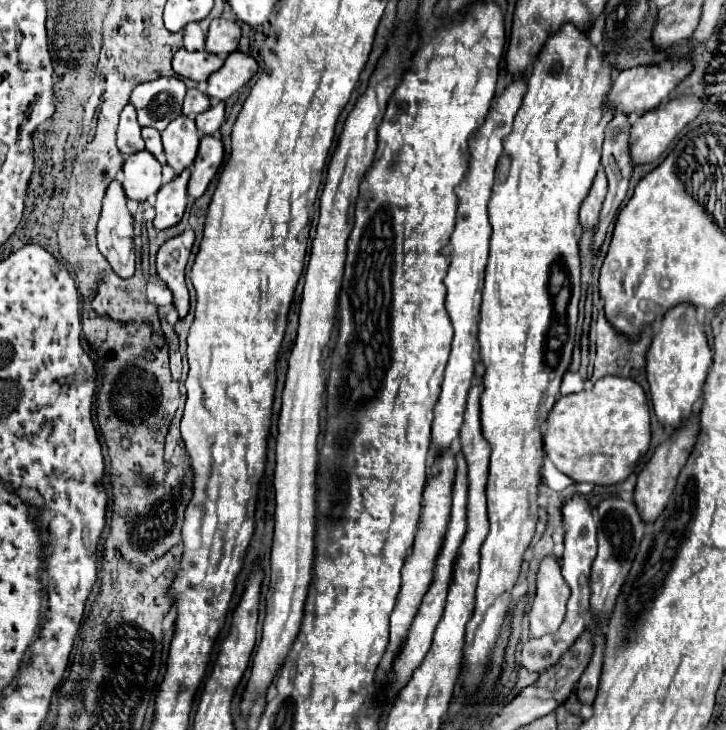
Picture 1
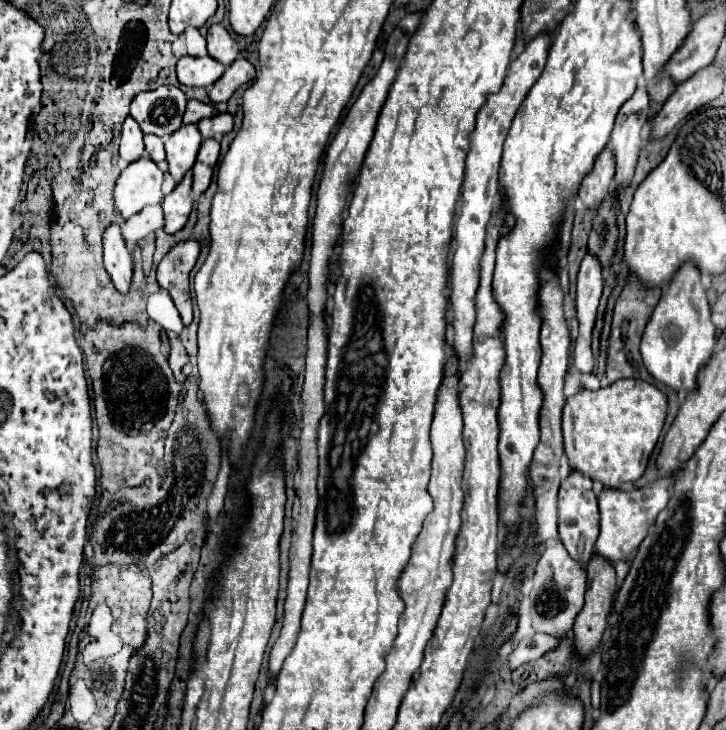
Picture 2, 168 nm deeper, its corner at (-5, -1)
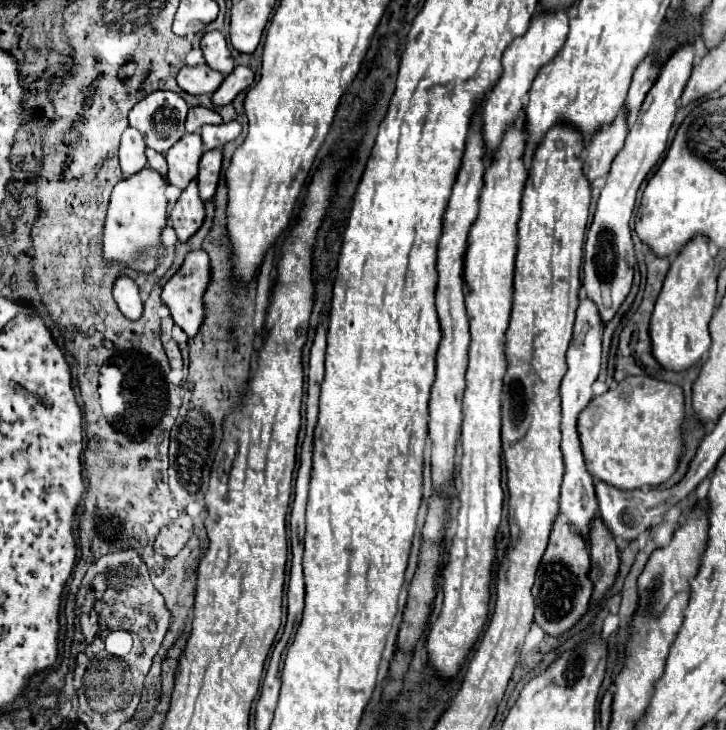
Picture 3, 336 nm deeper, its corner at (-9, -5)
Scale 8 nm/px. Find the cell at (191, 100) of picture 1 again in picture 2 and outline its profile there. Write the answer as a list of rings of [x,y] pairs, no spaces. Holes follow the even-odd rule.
[[[188,100],[188,108],[184,114],[184,124],[196,124],[202,118],[210,118],[216,116],[218,110],[214,104],[204,104],[200,100]]]

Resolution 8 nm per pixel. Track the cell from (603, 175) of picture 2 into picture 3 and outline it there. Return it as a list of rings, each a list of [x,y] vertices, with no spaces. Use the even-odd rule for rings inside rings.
[[[620,112],[618,120],[614,120],[614,124],[608,124],[606,128],[602,128],[602,132],[598,132],[598,136],[594,136],[594,140],[590,140],[586,144],[584,174],[590,182],[594,182],[594,178],[606,176],[610,172],[612,160],[624,146],[626,132],[628,132],[626,112]]]

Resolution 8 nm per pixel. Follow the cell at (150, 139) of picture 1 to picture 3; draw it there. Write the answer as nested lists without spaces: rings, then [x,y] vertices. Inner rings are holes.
[[[146,148],[146,156],[148,156],[148,166],[150,166],[152,170],[156,170],[158,174],[166,176],[166,170],[168,170],[166,158],[164,158],[162,154],[158,154],[158,152],[154,152],[152,148]]]

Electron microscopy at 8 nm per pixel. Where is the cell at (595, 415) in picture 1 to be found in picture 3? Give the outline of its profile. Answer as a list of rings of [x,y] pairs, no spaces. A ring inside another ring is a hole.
[[[630,376],[618,382],[616,388],[610,388],[606,394],[596,396],[584,412],[578,416],[578,434],[582,442],[582,452],[588,472],[608,482],[620,490],[634,490],[640,486],[660,486],[666,482],[678,468],[680,458],[684,456],[684,392],[680,386],[648,378],[648,376]]]

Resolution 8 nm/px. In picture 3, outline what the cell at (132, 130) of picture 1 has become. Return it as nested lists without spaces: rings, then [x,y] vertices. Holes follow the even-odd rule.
[[[126,128],[120,142],[120,168],[126,178],[146,168],[144,150],[146,150],[146,144],[142,140],[142,134],[134,128]]]

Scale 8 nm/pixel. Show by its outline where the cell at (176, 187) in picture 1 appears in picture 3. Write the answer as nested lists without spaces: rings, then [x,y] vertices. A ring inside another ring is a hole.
[[[192,180],[178,198],[178,202],[174,204],[174,208],[170,210],[170,222],[178,234],[178,240],[186,242],[188,238],[192,238],[202,226],[204,218],[206,218],[204,202],[198,196],[196,180]]]

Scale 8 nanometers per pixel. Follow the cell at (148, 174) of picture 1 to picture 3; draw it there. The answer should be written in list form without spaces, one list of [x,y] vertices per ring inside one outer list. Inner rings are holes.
[[[144,168],[138,174],[118,182],[112,190],[104,234],[102,234],[102,256],[104,264],[110,266],[120,262],[132,270],[150,274],[156,270],[160,258],[156,258],[156,246],[162,246],[162,230],[166,226],[166,182],[152,168]]]

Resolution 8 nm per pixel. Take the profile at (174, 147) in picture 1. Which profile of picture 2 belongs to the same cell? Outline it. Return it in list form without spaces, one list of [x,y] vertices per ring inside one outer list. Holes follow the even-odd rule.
[[[184,124],[176,132],[172,132],[164,144],[166,148],[166,160],[168,160],[168,172],[176,182],[184,178],[184,174],[194,166],[198,148],[202,144],[202,134],[198,132],[196,124]]]

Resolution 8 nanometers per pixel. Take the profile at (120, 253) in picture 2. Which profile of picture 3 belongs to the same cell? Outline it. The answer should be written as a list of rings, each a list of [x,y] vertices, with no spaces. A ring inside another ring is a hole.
[[[122,276],[116,280],[114,284],[114,300],[118,304],[118,308],[122,310],[122,314],[130,320],[138,320],[142,316],[142,300],[140,300],[140,294],[138,294],[138,286]]]

